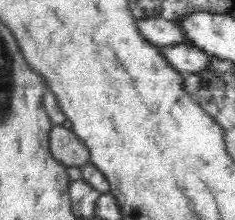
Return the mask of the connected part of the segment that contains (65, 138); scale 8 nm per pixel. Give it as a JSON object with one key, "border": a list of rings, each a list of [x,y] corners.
{"border":[[[53,125],[49,132],[51,155],[67,167],[81,167],[90,160],[89,148],[69,129]]]}

